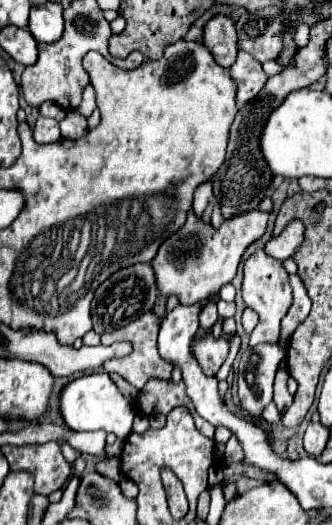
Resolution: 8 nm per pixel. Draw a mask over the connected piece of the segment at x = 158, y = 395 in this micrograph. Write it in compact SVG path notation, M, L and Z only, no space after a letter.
M148 379L148 383L140 389L136 401L134 401L134 407L140 415L148 415L148 413L170 413L170 409L178 407L178 405L184 405L190 409L194 421L196 421L196 427L200 433L204 433L208 439L214 439L214 427L198 417L190 397L186 395L186 387L184 387L184 381L160 381L160 379Z

